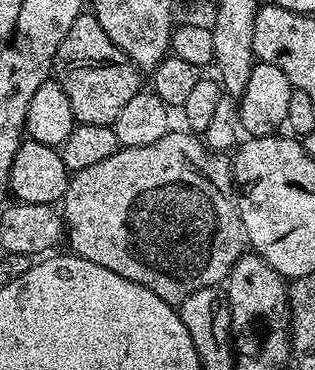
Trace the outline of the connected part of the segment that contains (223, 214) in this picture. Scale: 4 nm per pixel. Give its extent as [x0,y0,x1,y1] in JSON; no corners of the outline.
[63,129,247,305]

